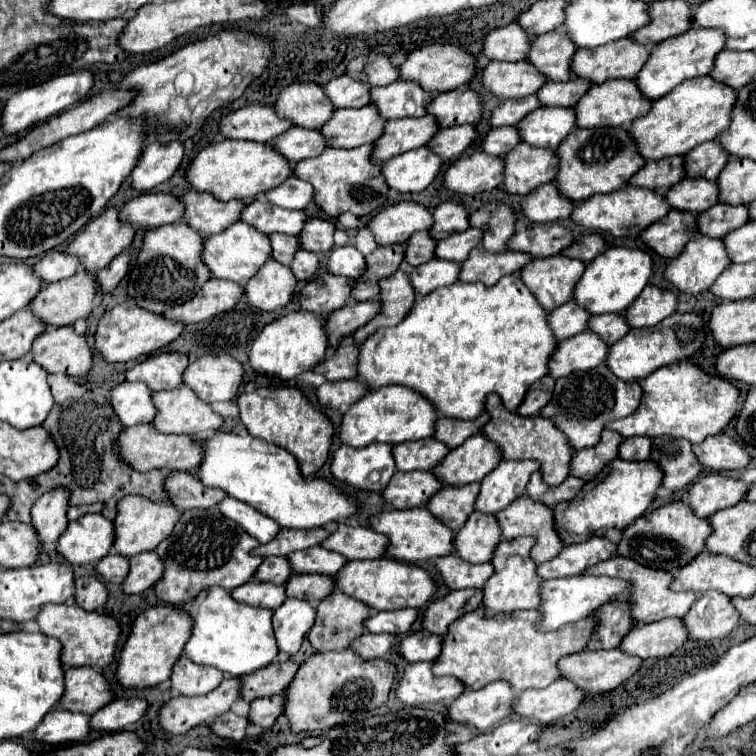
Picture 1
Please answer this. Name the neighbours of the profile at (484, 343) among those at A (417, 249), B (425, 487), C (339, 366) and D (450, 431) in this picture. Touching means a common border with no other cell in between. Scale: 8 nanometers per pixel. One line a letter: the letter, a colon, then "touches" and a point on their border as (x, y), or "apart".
A: apart
B: apart
C: touches (358, 361)
D: touches (461, 418)

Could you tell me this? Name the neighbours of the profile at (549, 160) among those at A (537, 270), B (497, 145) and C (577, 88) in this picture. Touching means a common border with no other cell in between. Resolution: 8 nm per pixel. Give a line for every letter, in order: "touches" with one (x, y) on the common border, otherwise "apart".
A: apart
B: touches (513, 147)
C: apart

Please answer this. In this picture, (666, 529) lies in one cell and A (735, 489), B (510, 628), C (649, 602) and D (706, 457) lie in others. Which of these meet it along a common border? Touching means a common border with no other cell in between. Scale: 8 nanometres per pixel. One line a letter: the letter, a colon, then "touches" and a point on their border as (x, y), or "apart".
A: touches (693, 510)
B: apart
C: touches (646, 565)
D: apart

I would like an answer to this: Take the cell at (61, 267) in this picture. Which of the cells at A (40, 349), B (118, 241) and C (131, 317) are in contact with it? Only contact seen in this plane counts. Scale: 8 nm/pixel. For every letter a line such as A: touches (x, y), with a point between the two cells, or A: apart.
A: apart
B: touches (73, 254)
C: apart

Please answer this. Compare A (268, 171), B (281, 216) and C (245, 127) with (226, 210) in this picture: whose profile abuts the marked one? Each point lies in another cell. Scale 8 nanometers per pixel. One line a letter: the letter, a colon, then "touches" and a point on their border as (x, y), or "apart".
A: touches (219, 198)
B: touches (242, 210)
C: apart

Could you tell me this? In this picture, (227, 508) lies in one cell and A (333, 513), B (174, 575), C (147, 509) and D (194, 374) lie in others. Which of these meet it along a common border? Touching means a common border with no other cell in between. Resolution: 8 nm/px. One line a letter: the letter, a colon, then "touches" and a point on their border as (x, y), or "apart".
A: touches (257, 510)
B: touches (238, 525)
C: apart
D: apart

